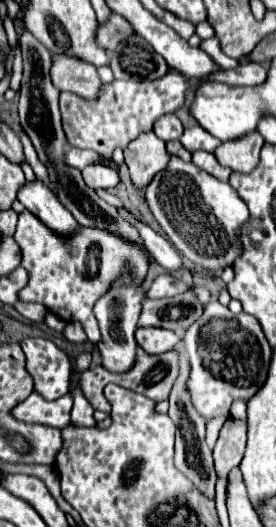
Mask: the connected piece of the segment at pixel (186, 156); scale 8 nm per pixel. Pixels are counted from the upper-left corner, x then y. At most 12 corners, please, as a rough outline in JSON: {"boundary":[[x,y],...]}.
{"boundary":[[180,141],[166,143],[170,155],[190,161],[190,153]]}

